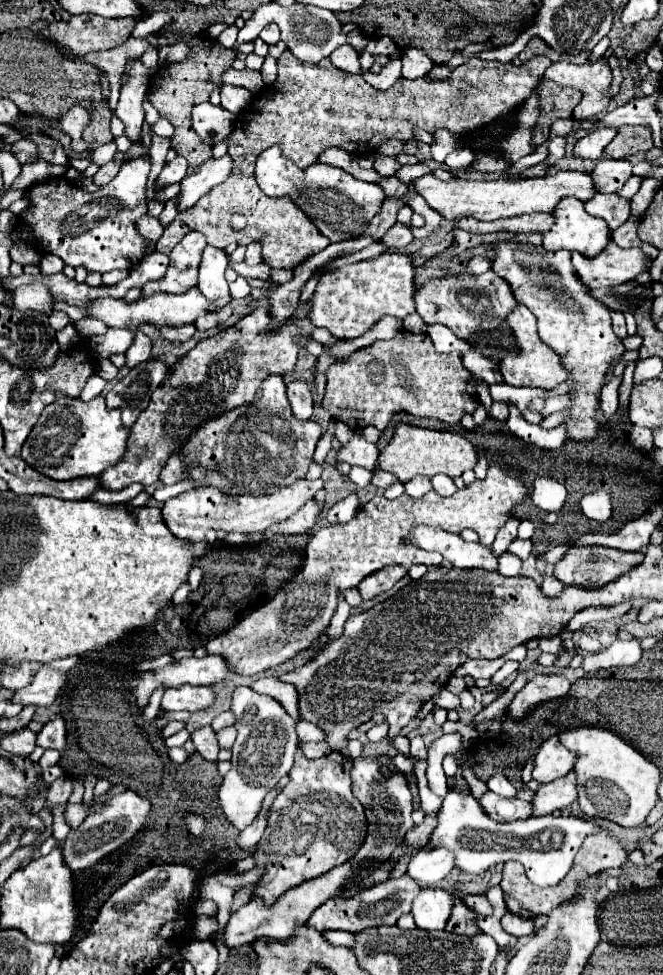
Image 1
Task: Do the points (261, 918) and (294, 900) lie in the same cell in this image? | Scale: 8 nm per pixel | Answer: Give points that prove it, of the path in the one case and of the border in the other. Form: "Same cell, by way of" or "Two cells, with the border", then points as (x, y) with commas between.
Same cell, by way of (283, 905)

